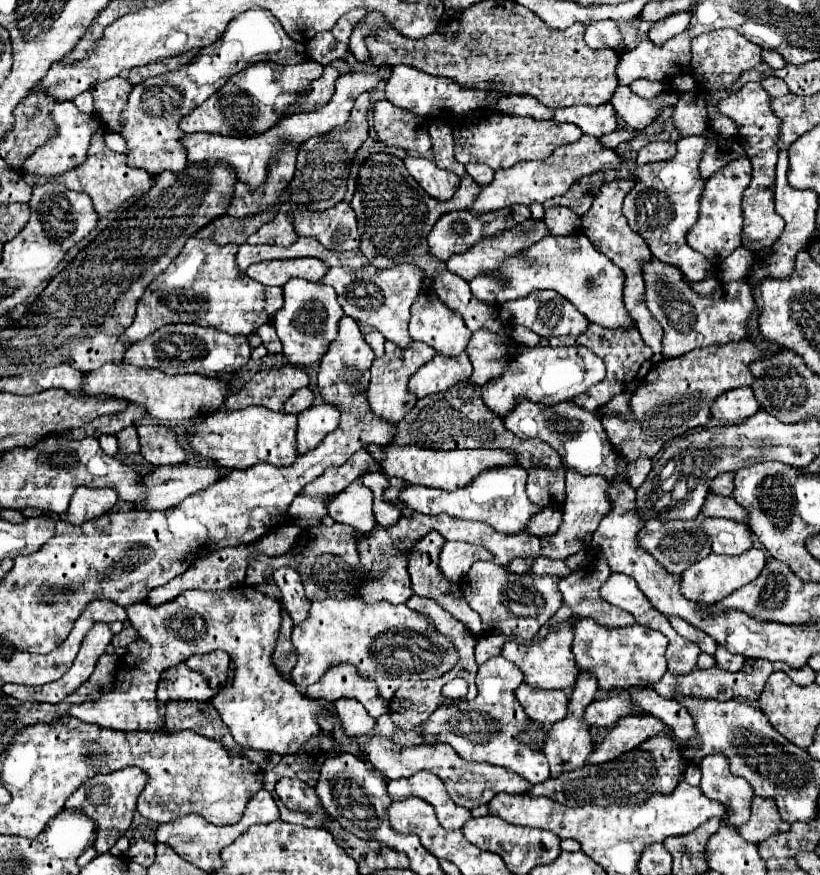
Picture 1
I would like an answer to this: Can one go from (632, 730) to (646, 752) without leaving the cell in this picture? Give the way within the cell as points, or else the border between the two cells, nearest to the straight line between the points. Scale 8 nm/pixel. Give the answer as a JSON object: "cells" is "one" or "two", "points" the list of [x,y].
{"cells":"two","points":[[606,762],[615,760],[618,756],[630,752],[630,750],[640,746],[643,741],[658,736],[658,734],[670,735],[677,741]]}

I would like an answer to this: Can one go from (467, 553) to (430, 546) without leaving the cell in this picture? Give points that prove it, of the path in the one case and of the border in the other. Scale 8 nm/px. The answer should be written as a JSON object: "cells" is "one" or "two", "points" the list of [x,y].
{"cells":"two","points":[[447,541],[444,544],[444,547],[441,549],[441,554],[439,557],[441,575],[444,575],[445,579],[450,580],[450,582],[460,584]]}

